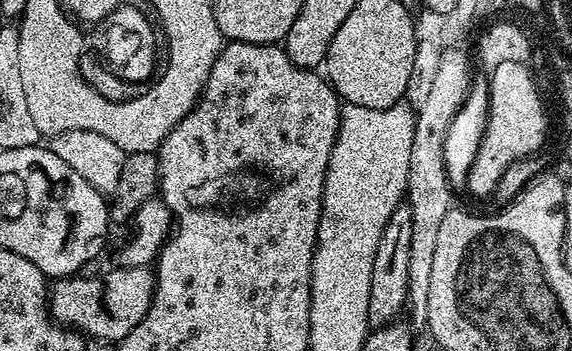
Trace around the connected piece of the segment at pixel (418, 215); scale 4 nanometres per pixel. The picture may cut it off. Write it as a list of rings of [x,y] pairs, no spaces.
[[[445,49],[438,60],[438,73],[430,88],[430,96],[426,104],[416,111],[416,127],[414,128],[414,145],[410,148],[410,176],[406,204],[412,213],[414,224],[410,240],[410,276],[408,277],[408,300],[406,314],[411,325],[424,328],[428,325],[430,312],[430,275],[434,264],[434,251],[438,245],[438,231],[442,220],[446,220],[446,212],[453,209],[452,195],[454,189],[448,182],[446,161],[443,160],[443,149],[446,146],[446,134],[450,130],[451,121],[458,115],[468,96],[472,85],[473,71],[468,71],[468,58],[460,50]]]

